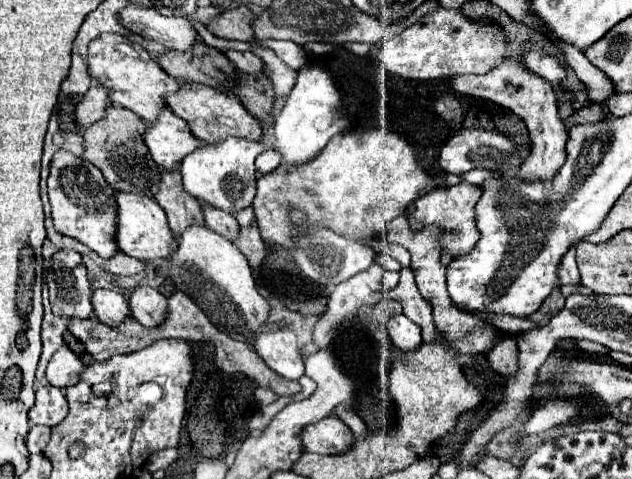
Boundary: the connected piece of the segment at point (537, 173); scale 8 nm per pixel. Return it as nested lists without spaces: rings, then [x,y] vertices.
[[[517,51],[515,55],[507,57],[499,67],[485,75],[457,75],[451,77],[451,89],[459,95],[485,99],[491,103],[497,103],[515,115],[519,115],[529,129],[533,147],[521,169],[515,173],[521,181],[551,181],[561,165],[565,163],[565,143],[567,143],[567,129],[557,113],[557,101],[555,93],[549,81],[543,81],[543,77],[537,77],[535,73],[529,73],[525,65],[521,65],[521,57],[525,57],[527,51]]]

